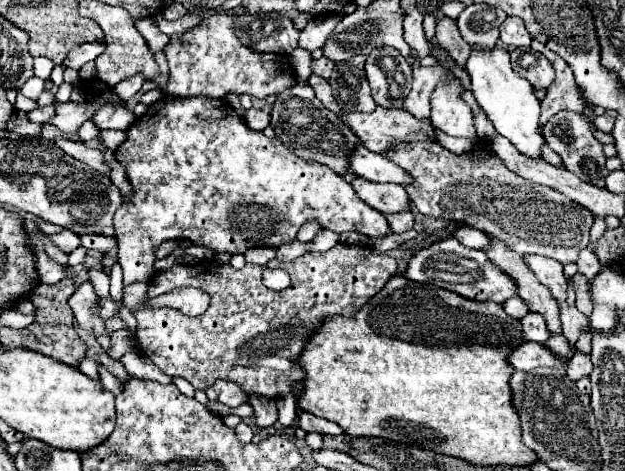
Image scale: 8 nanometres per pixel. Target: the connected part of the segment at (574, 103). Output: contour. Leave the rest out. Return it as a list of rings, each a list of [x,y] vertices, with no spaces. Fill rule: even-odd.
[[[532,41],[532,49],[542,53],[554,67],[556,75],[554,75],[554,83],[546,89],[546,97],[540,101],[540,107],[542,107],[542,113],[540,113],[540,128],[544,126],[544,123],[558,111],[562,109],[572,109],[572,111],[578,111],[582,113],[584,111],[584,101],[580,97],[580,91],[578,91],[578,85],[574,83],[574,75],[568,67],[568,63],[550,53],[550,49],[542,47],[538,41]]]

